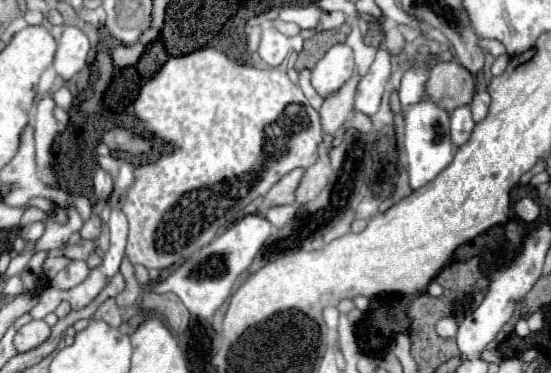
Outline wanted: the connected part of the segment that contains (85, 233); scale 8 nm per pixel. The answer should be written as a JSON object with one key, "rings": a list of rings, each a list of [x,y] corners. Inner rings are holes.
{"rings":[[[93,215],[89,221],[85,221],[83,229],[79,231],[83,239],[97,239],[99,233],[101,233],[101,227],[103,227],[103,221],[99,215]]]}

